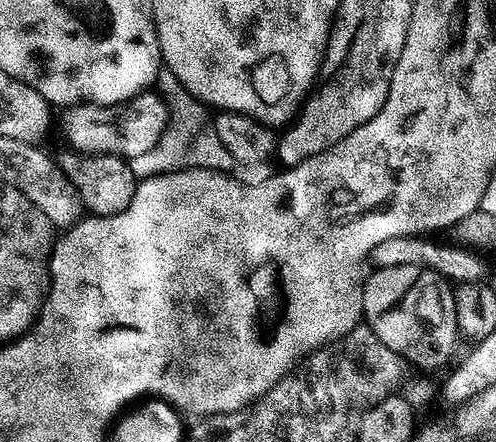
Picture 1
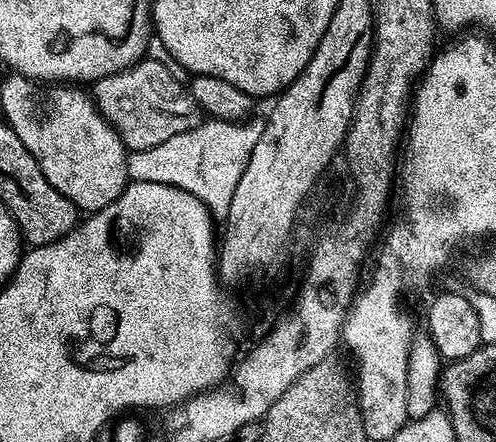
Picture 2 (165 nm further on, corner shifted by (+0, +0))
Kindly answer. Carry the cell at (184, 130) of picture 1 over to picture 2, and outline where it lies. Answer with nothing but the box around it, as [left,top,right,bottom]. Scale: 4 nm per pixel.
[129,118,264,217]

